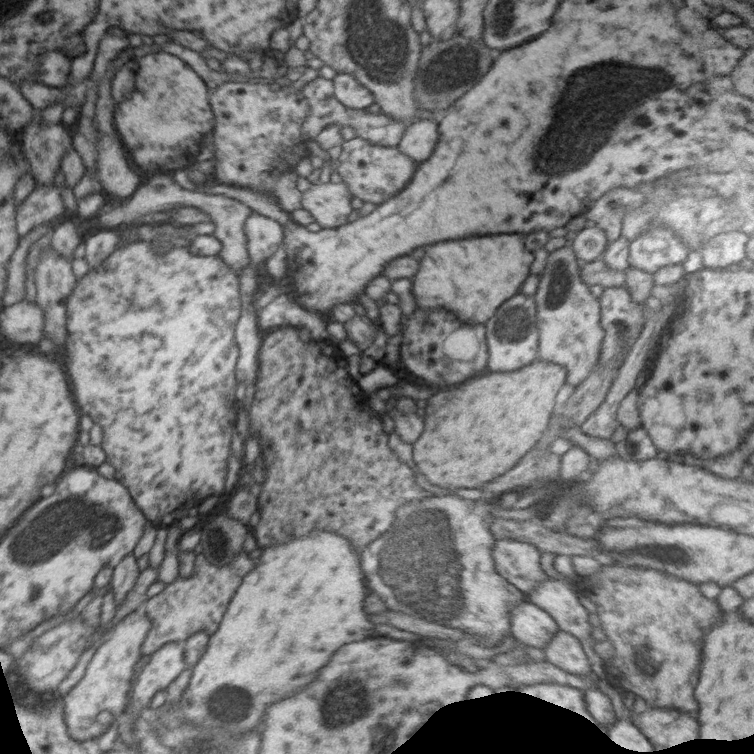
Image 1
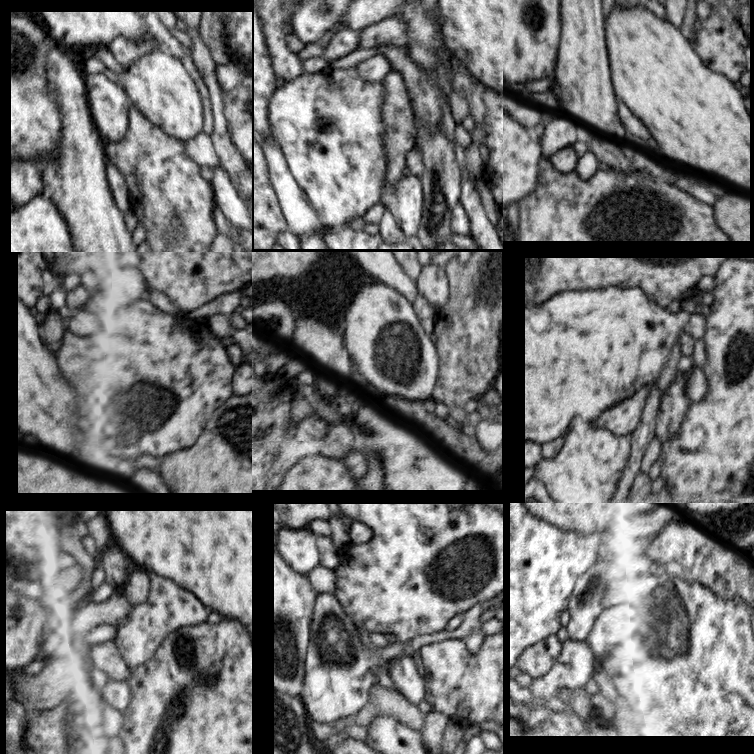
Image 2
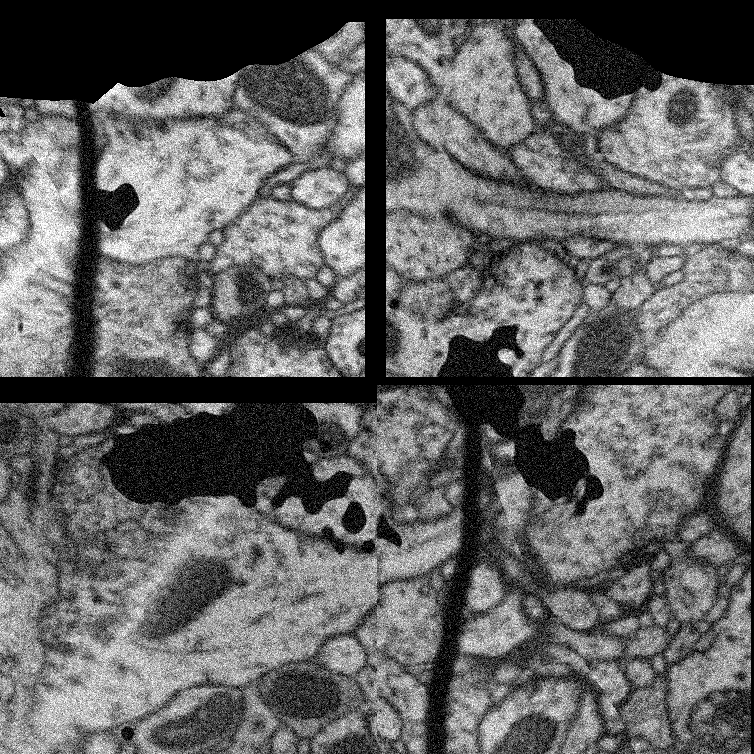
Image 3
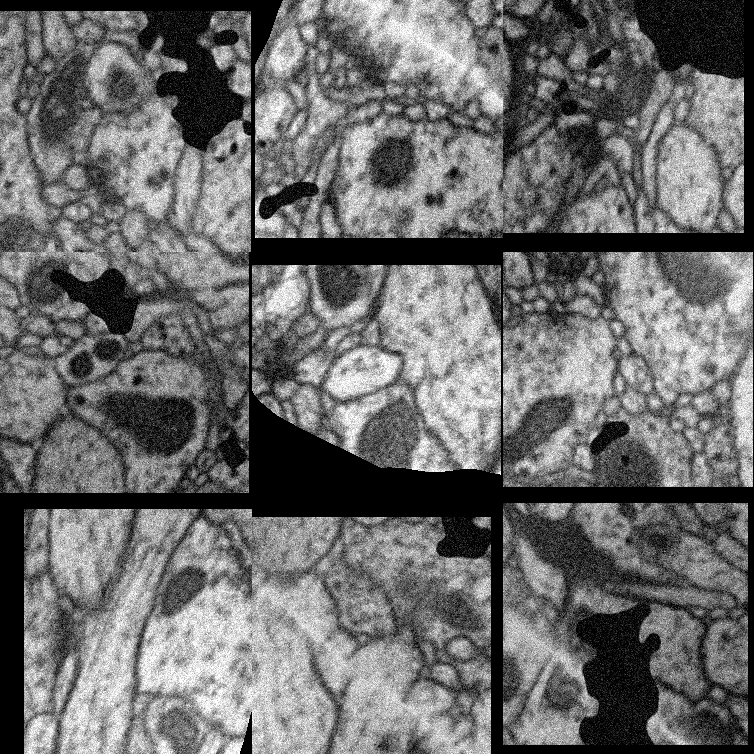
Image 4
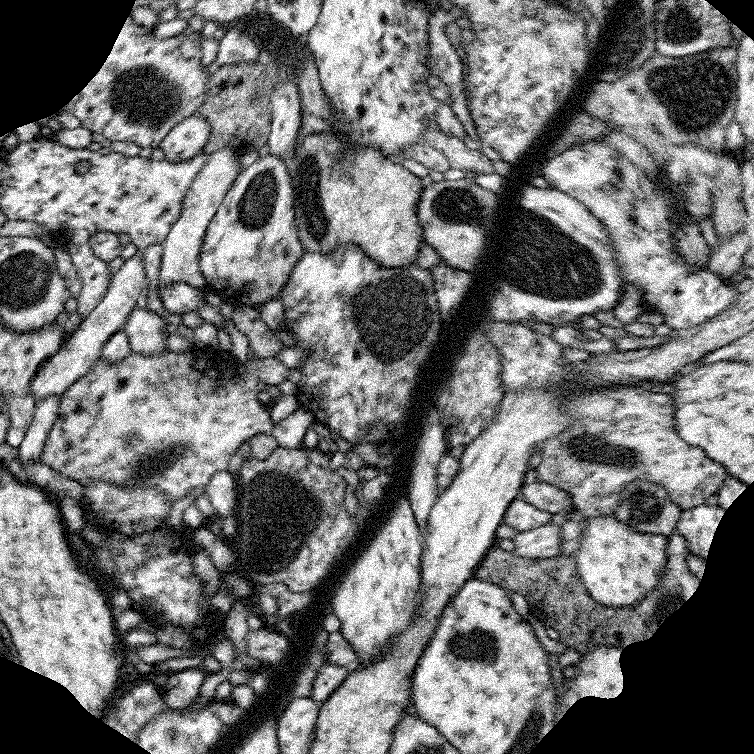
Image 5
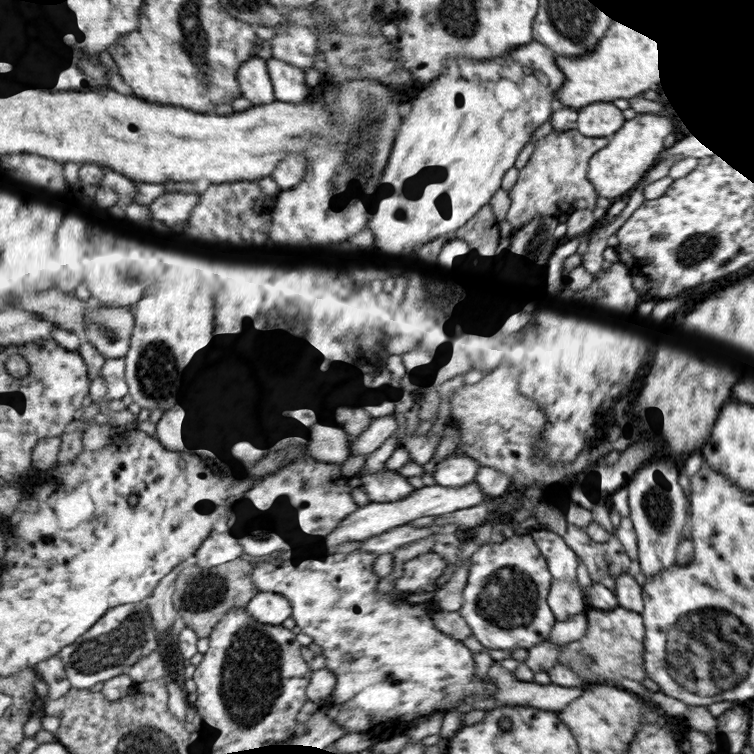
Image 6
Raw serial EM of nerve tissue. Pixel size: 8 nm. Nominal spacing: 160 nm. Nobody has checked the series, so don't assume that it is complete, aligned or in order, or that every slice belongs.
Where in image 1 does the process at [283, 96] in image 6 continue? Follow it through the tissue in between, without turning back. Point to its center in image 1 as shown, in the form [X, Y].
[530, 622]

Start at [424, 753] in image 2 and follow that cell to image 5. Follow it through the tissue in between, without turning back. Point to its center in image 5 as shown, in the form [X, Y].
[234, 48]

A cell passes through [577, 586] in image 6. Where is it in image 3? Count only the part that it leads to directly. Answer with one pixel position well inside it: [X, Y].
[587, 729]

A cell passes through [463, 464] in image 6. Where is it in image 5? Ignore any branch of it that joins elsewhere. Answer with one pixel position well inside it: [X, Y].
[147, 334]

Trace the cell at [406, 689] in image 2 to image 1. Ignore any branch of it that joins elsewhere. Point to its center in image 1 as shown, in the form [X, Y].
[348, 92]

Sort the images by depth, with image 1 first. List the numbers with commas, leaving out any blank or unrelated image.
1, 3, 6, 5, 4, 2

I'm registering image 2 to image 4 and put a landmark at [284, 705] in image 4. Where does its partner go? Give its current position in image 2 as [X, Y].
[659, 91]

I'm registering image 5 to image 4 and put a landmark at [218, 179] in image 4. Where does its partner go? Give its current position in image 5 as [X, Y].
[78, 406]

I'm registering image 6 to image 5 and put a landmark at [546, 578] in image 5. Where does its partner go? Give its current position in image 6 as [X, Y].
[343, 26]

